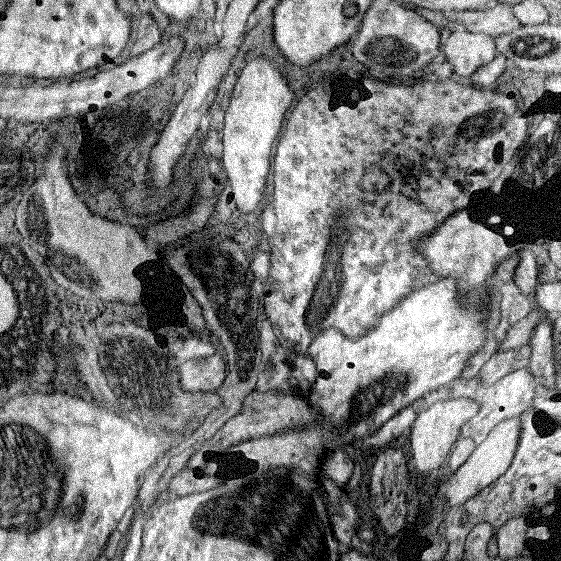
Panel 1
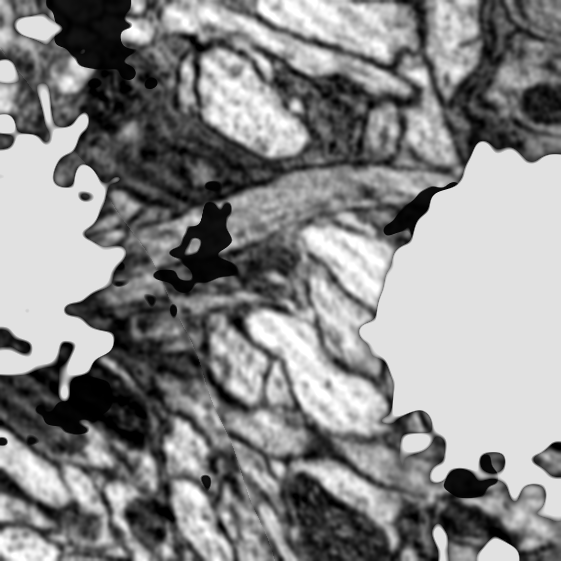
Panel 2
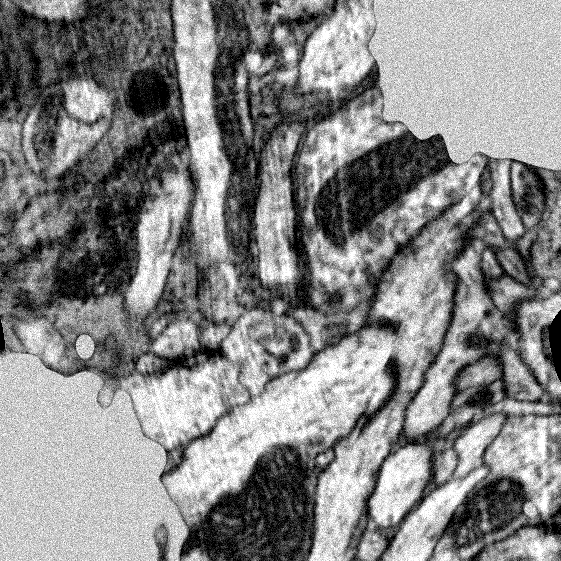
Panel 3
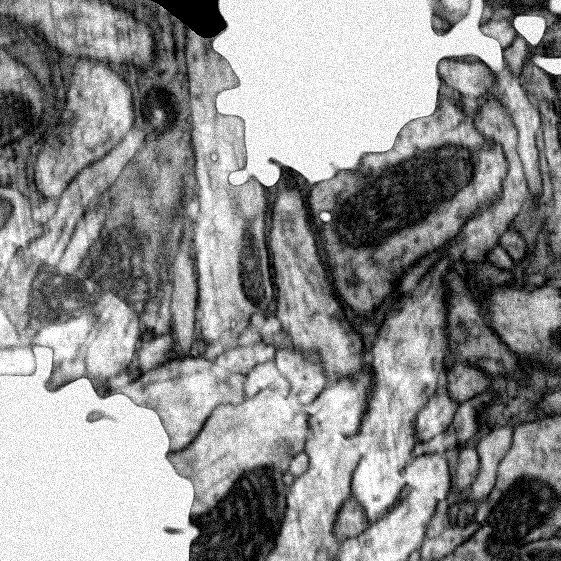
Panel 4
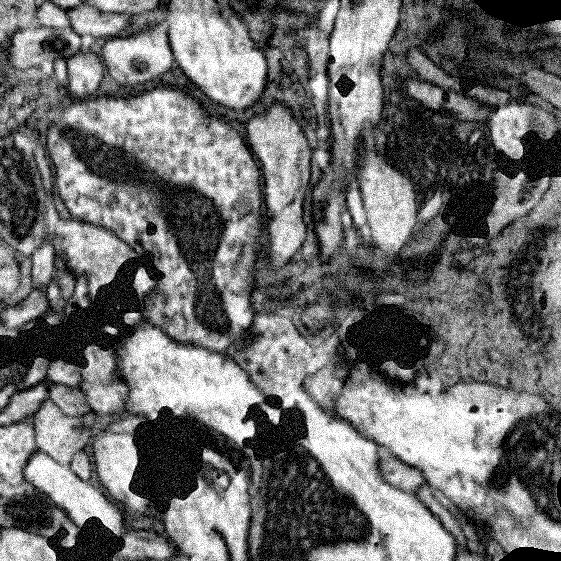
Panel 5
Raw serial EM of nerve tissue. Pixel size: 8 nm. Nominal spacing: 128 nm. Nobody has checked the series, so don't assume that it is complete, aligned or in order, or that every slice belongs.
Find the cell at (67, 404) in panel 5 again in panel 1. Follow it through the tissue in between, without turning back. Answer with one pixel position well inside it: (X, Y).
(499, 365)

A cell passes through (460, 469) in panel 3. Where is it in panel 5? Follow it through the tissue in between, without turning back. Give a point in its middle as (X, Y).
(56, 434)

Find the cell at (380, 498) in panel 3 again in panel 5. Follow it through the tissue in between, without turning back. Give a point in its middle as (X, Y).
(122, 468)

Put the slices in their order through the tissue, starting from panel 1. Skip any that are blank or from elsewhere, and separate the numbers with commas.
1, 5, 3, 4, 2

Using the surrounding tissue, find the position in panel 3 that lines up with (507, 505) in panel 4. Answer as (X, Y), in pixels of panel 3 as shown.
(473, 504)

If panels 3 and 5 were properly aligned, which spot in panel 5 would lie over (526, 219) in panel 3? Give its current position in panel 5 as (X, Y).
(27, 228)

